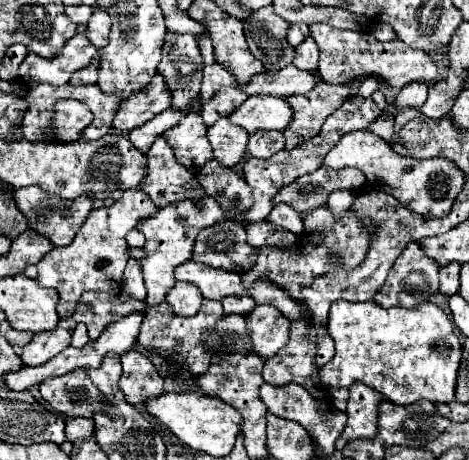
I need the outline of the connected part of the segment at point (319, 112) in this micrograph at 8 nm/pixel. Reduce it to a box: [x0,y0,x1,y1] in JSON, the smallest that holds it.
[284,81,350,149]

